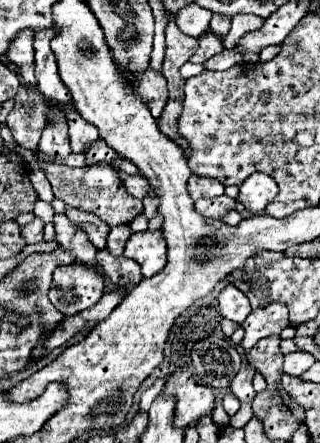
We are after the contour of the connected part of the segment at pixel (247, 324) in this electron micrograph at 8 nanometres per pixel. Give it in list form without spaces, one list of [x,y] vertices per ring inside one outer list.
[[[272,302],[264,308],[252,310],[248,318],[242,322],[242,328],[246,332],[242,348],[248,352],[258,340],[280,334],[286,326],[288,326],[288,308],[282,306],[280,302]]]

